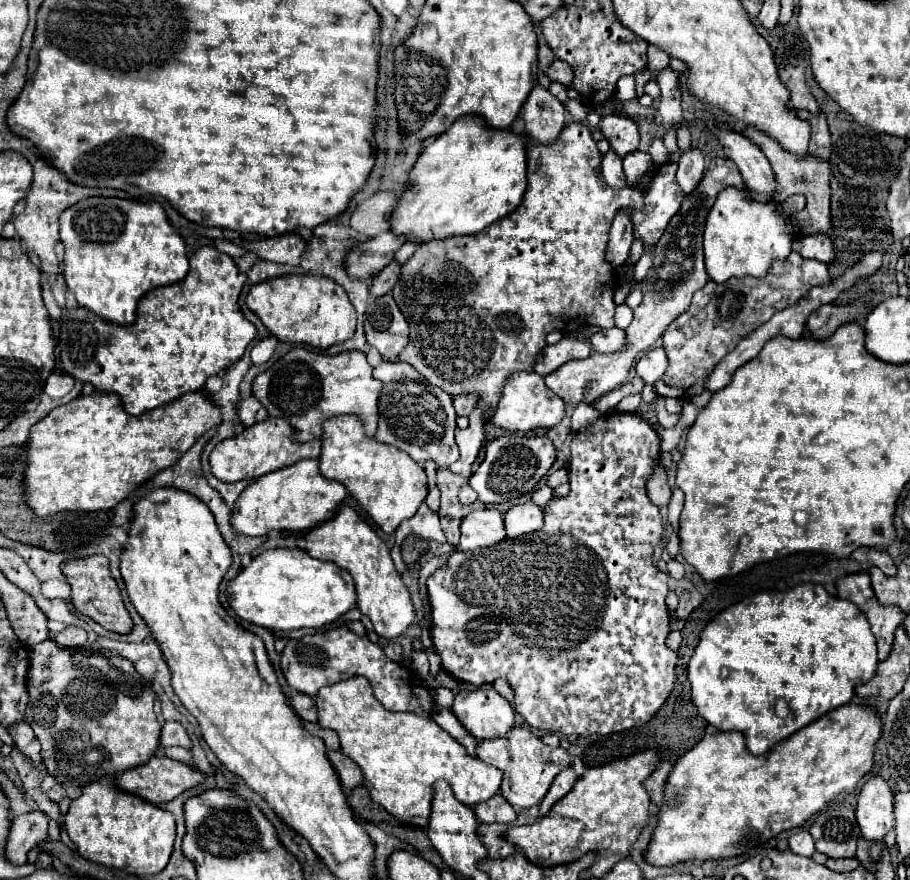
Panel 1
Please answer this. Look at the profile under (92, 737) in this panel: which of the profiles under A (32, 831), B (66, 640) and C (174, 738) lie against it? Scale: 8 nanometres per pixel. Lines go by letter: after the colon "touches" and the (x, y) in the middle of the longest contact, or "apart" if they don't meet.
A: apart
B: touches (64, 647)
C: touches (159, 735)

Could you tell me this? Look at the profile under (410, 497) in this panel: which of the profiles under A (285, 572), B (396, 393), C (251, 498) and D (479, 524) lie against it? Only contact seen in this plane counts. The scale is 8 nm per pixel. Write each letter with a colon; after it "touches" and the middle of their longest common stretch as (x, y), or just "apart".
A: apart
B: touches (399, 449)
C: touches (331, 479)
D: apart

